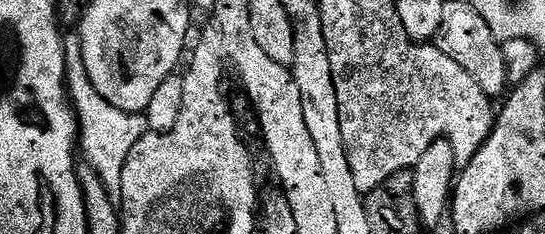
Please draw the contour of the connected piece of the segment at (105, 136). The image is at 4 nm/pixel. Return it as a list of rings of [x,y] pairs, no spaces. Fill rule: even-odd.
[[[70,68],[67,73],[67,96],[73,106],[79,130],[79,149],[85,152],[84,164],[93,169],[106,193],[117,195],[121,192],[121,176],[123,167],[134,147],[143,140],[147,133],[147,125],[140,116],[124,113],[111,107],[97,91],[95,91],[84,68]]]

